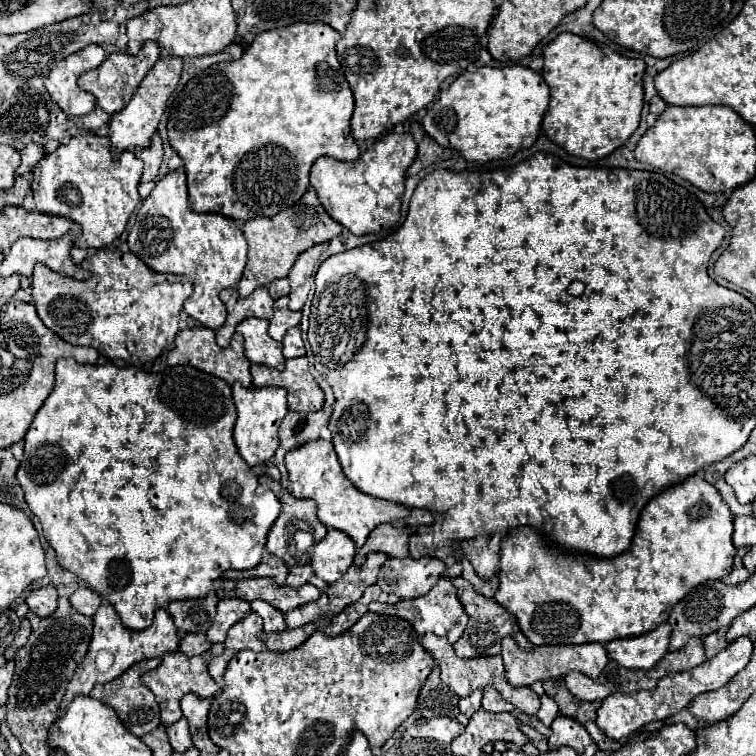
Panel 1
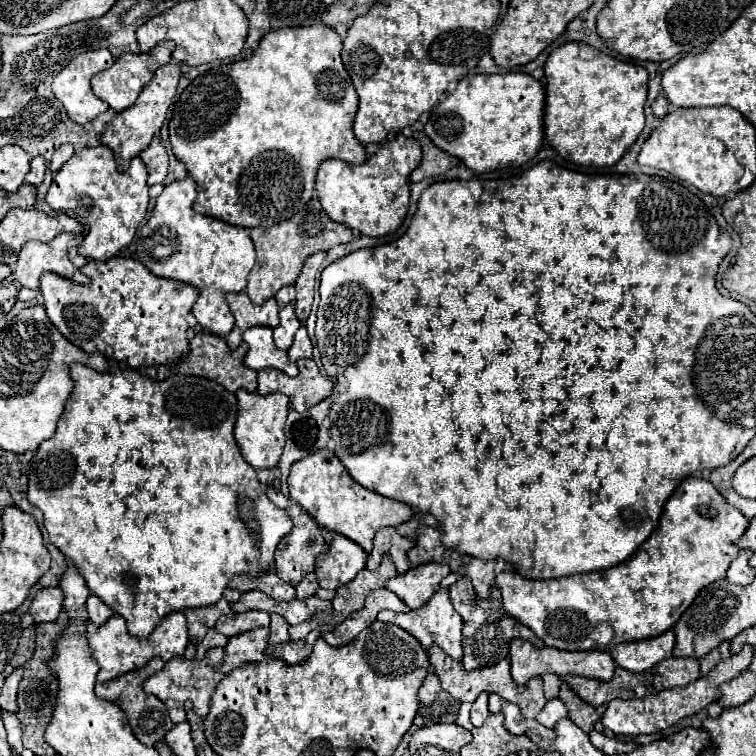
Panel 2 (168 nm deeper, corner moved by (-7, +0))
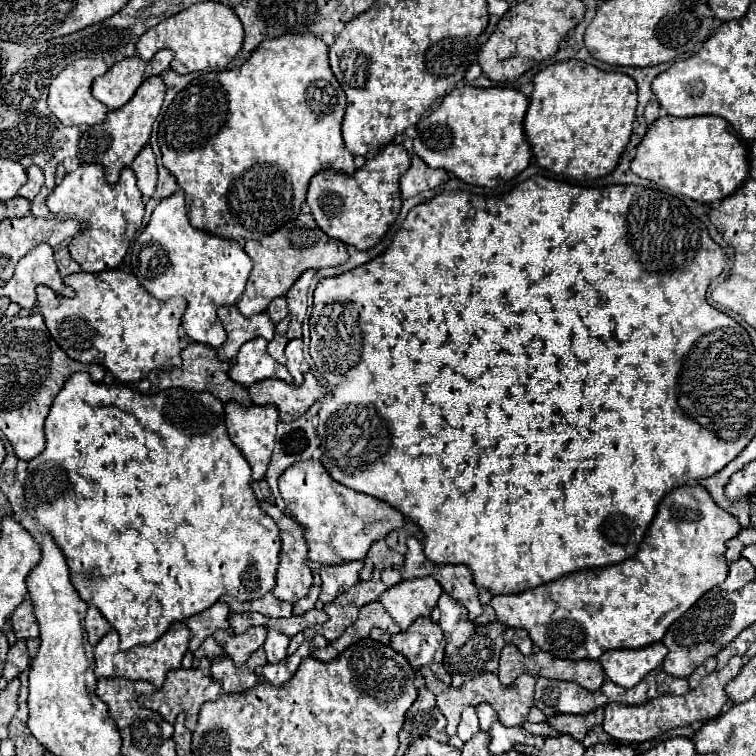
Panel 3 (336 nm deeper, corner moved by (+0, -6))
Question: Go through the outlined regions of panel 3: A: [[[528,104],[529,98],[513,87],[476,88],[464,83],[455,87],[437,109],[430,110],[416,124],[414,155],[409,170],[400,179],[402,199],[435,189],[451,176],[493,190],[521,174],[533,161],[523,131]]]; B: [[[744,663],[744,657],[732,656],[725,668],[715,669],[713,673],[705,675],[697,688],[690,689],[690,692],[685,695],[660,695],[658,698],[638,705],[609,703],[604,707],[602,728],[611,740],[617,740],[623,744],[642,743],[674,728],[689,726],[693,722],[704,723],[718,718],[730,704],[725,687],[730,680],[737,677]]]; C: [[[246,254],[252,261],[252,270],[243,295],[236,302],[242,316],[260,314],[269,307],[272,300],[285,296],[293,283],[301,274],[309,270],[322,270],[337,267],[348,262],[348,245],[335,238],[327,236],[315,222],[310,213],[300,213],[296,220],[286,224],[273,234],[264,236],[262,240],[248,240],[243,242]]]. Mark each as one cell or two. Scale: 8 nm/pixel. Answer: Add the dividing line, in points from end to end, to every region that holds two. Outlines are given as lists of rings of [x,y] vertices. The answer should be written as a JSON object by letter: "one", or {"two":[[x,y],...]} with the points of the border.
{"A":{"two":[[414,155],[418,155],[430,167],[442,168],[451,175]]},"B":"one","C":"one"}

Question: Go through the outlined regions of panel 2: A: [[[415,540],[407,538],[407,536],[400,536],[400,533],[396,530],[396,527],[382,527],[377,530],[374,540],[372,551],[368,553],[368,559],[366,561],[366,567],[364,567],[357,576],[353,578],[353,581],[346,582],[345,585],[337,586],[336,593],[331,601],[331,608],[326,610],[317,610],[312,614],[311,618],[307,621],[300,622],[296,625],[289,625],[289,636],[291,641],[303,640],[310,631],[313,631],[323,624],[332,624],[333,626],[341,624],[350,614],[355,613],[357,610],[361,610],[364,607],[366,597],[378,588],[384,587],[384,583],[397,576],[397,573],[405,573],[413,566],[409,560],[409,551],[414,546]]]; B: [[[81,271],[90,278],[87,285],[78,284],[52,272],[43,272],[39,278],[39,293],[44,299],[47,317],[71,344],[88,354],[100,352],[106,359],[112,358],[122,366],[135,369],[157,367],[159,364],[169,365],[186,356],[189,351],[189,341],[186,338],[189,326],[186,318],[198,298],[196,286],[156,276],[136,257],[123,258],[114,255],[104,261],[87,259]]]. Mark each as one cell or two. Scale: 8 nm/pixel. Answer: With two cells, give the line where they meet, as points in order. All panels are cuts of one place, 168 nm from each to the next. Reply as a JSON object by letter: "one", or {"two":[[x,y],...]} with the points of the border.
{"A":{"two":[[365,567],[371,570],[376,569],[379,561],[386,553],[391,558],[397,572]]},"B":"one"}

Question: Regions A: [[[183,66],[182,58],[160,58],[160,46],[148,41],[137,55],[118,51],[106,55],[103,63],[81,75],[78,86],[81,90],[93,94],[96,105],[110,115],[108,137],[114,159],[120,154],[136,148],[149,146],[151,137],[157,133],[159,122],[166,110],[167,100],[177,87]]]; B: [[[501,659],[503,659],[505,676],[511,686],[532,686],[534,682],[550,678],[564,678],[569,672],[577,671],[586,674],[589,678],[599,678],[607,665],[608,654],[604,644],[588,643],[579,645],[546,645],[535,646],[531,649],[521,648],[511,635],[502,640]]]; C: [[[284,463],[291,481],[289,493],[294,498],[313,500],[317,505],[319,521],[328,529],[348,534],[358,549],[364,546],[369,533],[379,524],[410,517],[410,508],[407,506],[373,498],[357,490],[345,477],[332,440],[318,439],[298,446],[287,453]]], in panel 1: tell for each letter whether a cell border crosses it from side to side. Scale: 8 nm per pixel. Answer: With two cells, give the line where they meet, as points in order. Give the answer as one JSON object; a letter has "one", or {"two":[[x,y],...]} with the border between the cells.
{"A":{"two":[[160,58],[138,83],[136,92],[125,105],[110,115]]},"B":"one","C":"one"}

